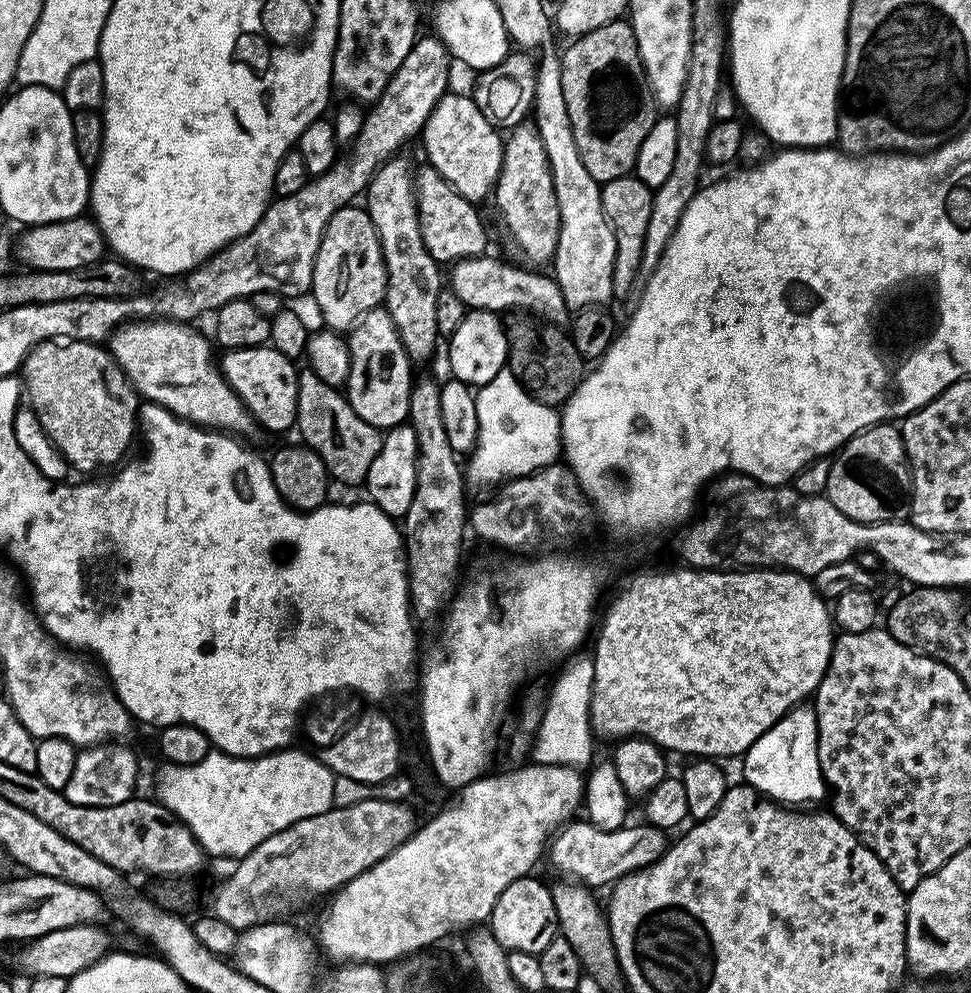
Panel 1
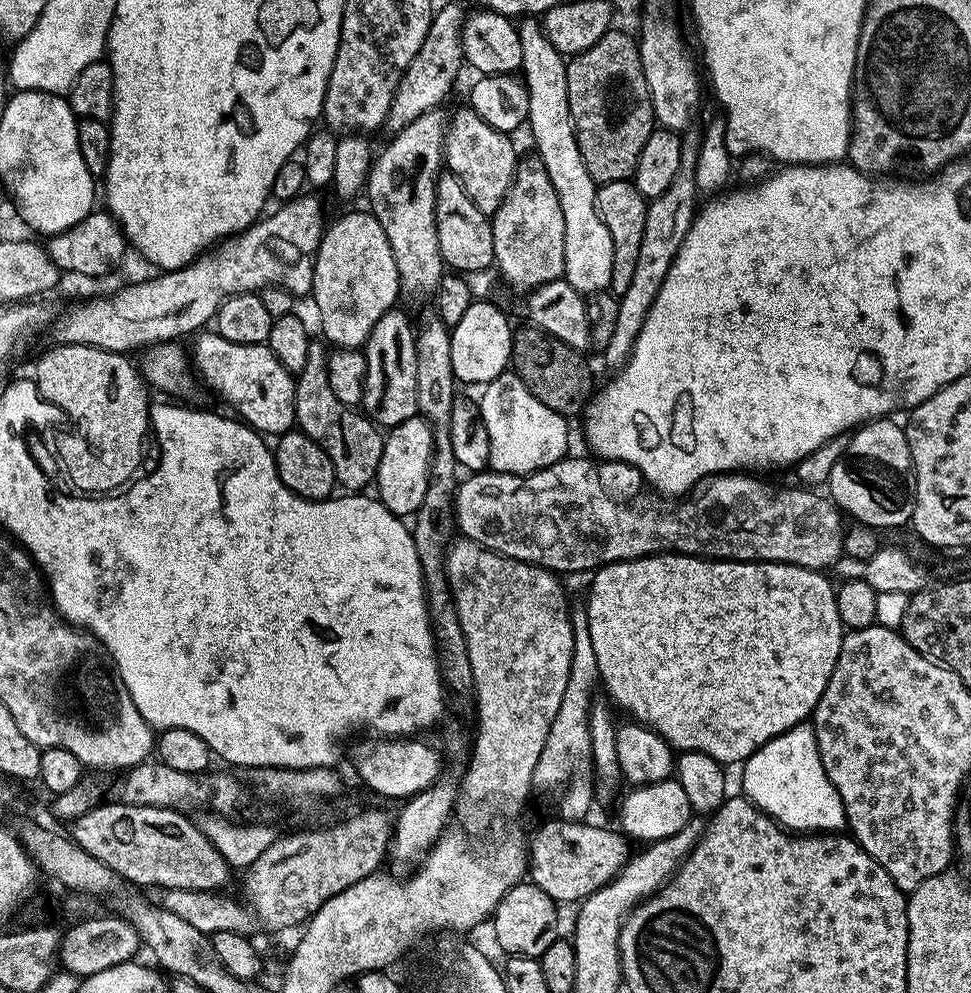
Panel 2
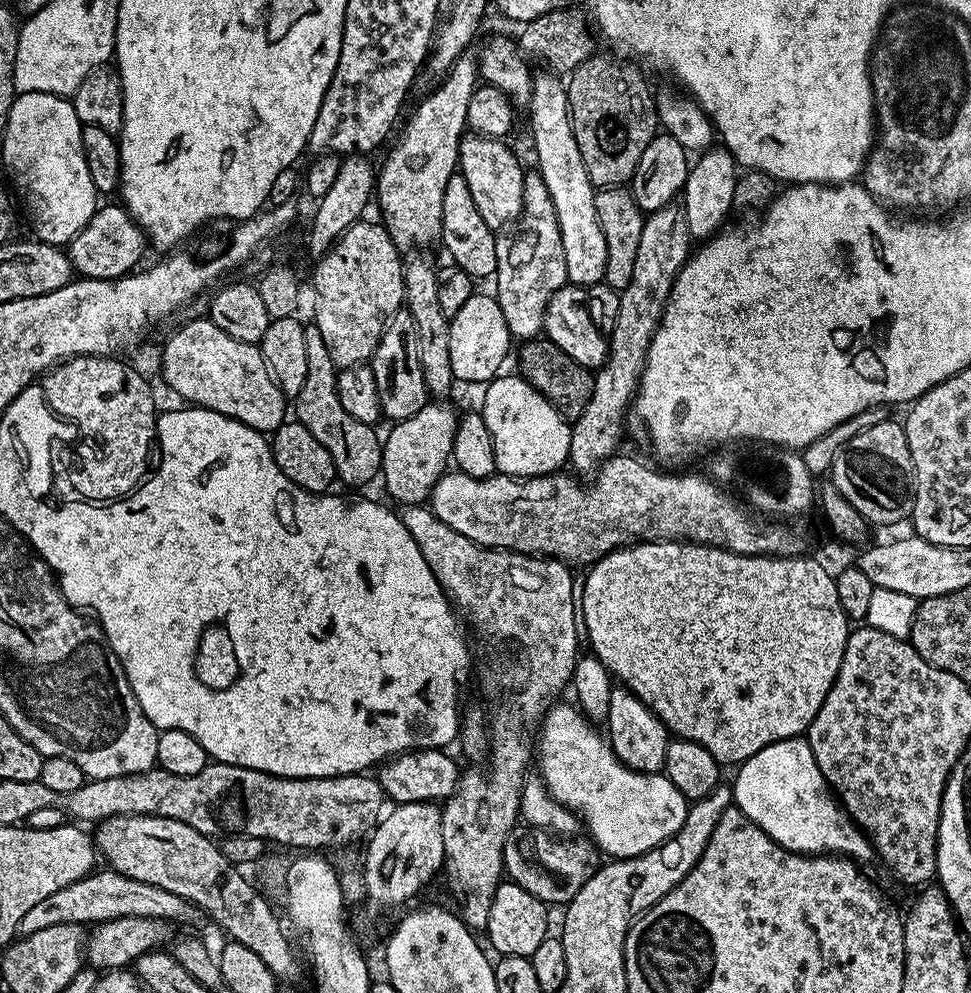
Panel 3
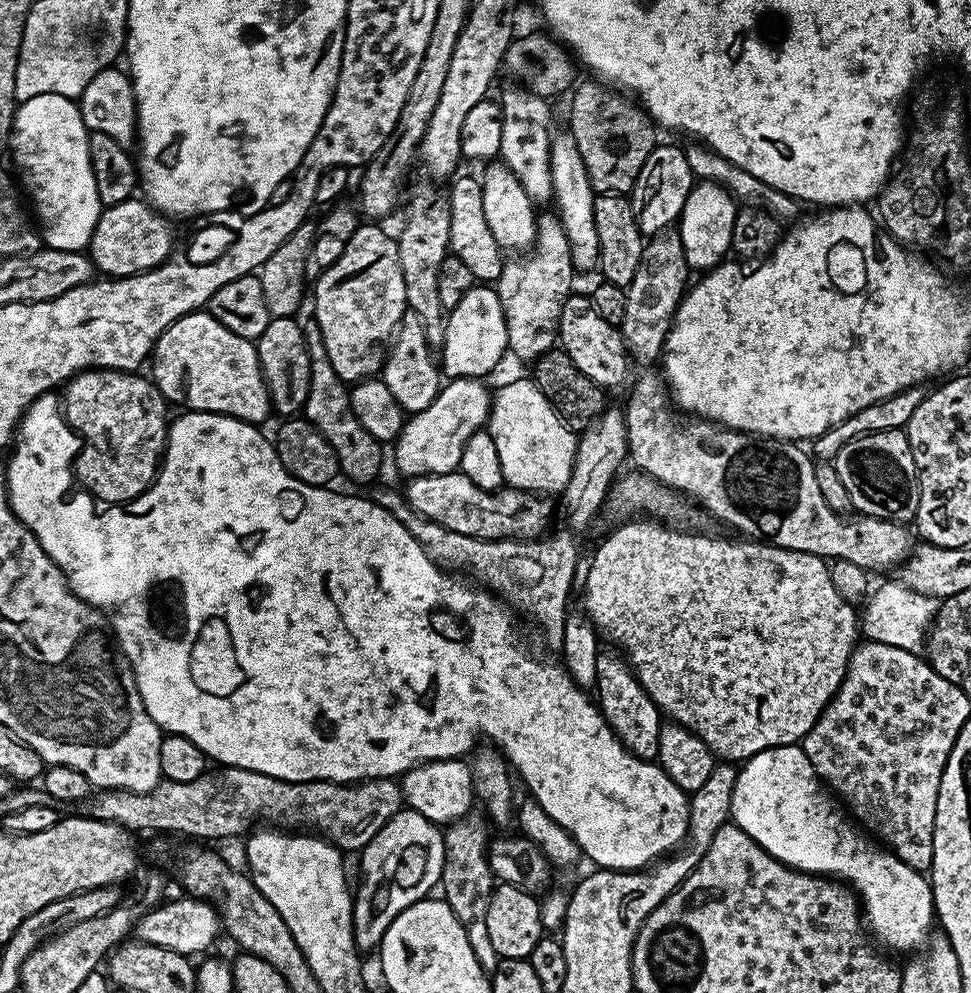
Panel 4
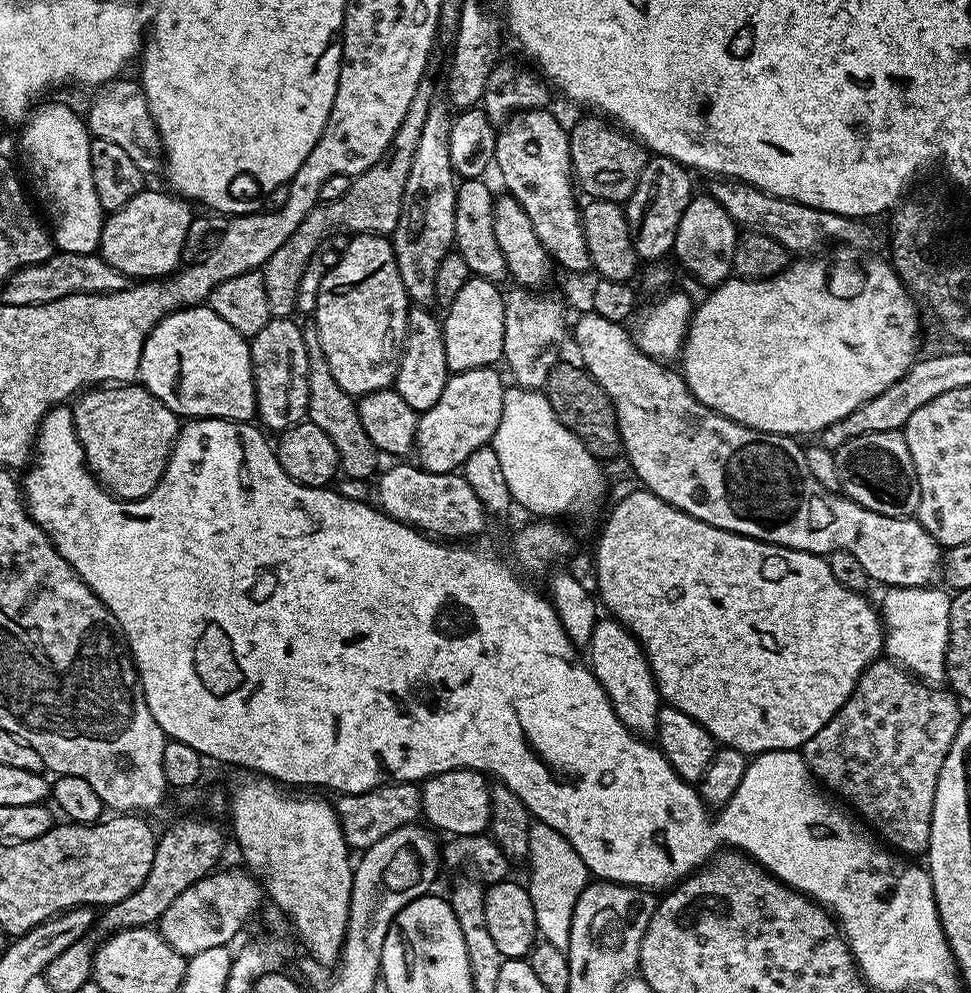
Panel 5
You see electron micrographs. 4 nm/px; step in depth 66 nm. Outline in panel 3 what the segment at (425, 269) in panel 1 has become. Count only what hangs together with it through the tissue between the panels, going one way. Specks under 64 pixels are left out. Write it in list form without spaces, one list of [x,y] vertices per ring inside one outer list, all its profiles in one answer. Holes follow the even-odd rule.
[[[471,54],[458,57],[437,83],[441,84],[417,106],[400,141],[393,146],[384,165],[379,165],[374,200],[380,203],[379,219],[401,250],[420,250],[441,239],[446,186],[458,172],[459,146],[468,128],[470,98],[481,80],[477,57]]]

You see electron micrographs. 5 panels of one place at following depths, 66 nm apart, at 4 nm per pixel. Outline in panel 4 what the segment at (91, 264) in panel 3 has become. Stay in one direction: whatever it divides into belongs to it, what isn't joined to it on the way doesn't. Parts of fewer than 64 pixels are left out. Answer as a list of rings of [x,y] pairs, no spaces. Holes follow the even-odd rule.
[[[133,198],[126,202],[107,205],[98,218],[98,226],[90,238],[86,255],[97,273],[108,278],[139,276],[157,268],[171,257],[172,228],[169,217],[157,212],[147,200]]]

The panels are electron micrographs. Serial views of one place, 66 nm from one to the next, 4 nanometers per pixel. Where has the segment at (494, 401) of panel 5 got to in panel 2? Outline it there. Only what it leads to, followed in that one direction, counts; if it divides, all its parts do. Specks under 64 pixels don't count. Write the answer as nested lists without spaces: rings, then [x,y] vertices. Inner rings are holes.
[[[419,414],[387,429],[382,462],[378,462],[374,481],[375,495],[386,506],[386,510],[401,518],[415,517],[416,511],[422,506],[422,498],[426,498],[428,482],[432,479],[432,453],[435,450],[436,439],[432,426]]]

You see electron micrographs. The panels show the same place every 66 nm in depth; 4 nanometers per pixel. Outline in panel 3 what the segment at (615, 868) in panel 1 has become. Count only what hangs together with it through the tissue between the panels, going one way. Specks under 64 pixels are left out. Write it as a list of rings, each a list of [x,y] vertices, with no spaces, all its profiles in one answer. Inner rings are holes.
[[[525,829],[524,834],[519,832],[509,836],[503,848],[505,875],[515,884],[522,886],[528,893],[534,894],[544,903],[555,906],[567,904],[574,894],[585,885],[600,864],[600,854],[591,839],[583,838],[553,838],[551,833],[539,830]]]

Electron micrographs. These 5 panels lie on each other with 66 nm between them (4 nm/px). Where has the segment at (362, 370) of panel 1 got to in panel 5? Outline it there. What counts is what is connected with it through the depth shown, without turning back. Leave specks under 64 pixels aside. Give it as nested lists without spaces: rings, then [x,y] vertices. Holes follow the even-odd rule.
[[[412,306],[408,309],[408,330],[404,338],[404,347],[400,354],[400,365],[396,371],[394,391],[417,414],[430,410],[438,398],[450,375],[446,362],[444,345],[444,326],[439,315],[432,313],[428,306]]]

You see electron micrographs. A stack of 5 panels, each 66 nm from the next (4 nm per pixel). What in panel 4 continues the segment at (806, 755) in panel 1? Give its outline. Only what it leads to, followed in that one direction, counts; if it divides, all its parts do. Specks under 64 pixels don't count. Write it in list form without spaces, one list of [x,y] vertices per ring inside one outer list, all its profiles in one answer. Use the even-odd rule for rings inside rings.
[[[780,744],[743,761],[738,771],[738,782],[734,786],[730,820],[746,830],[746,834],[750,834],[750,838],[754,838],[754,842],[758,842],[758,846],[762,846],[762,850],[769,852],[778,862],[797,868],[799,872],[811,872],[814,876],[843,881],[858,897],[867,931],[876,935],[877,945],[885,944],[896,952],[911,953],[925,943],[930,932],[928,927],[934,924],[929,877],[903,864],[887,847],[873,842],[853,823],[849,813],[837,803],[833,793],[816,773],[800,744]]]

